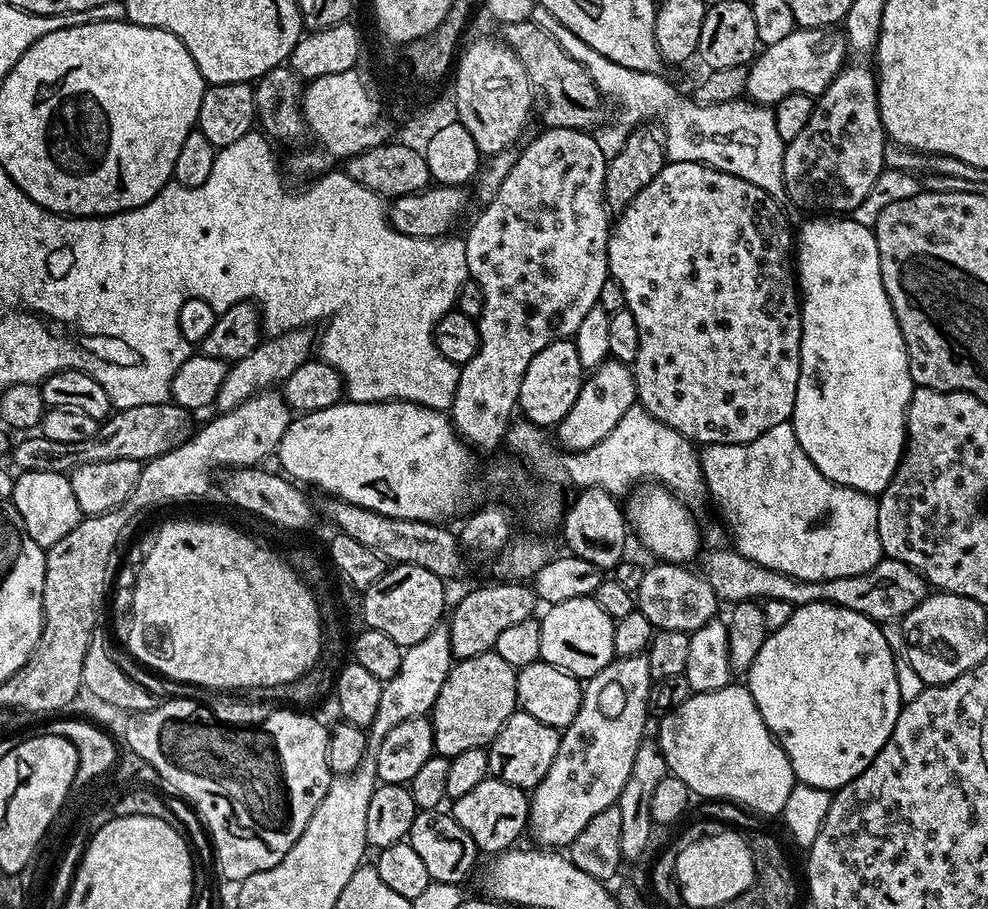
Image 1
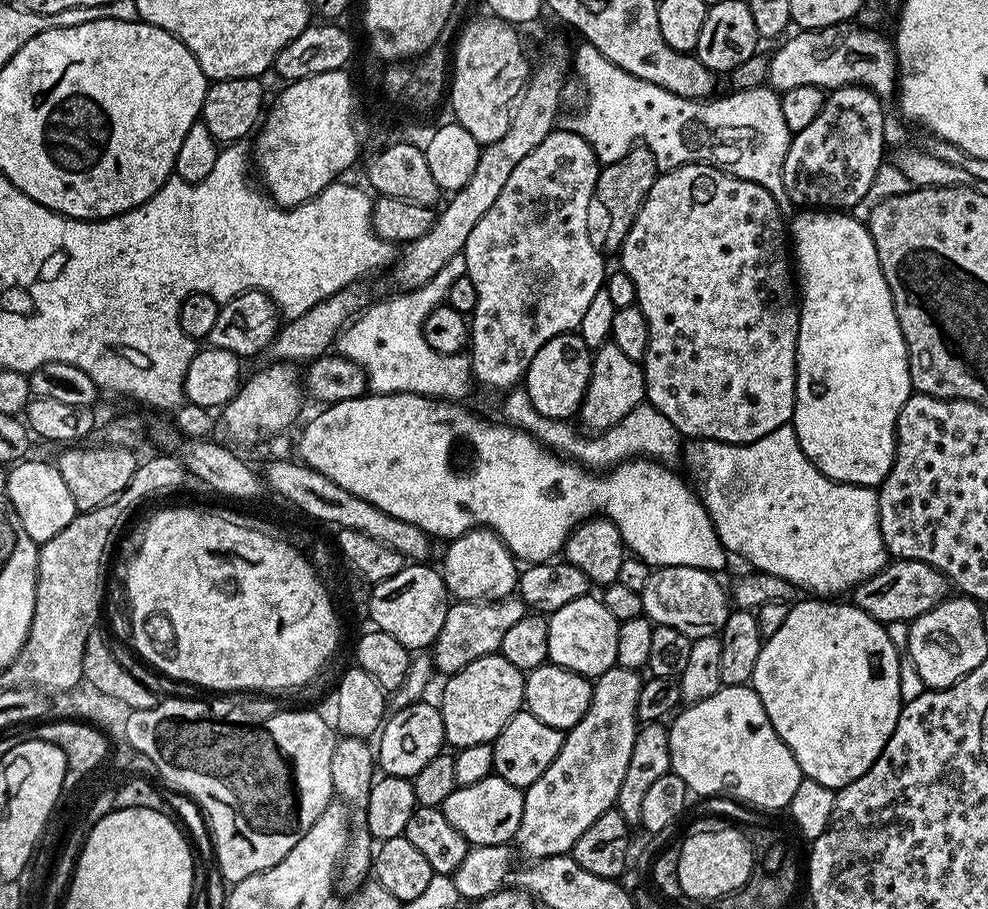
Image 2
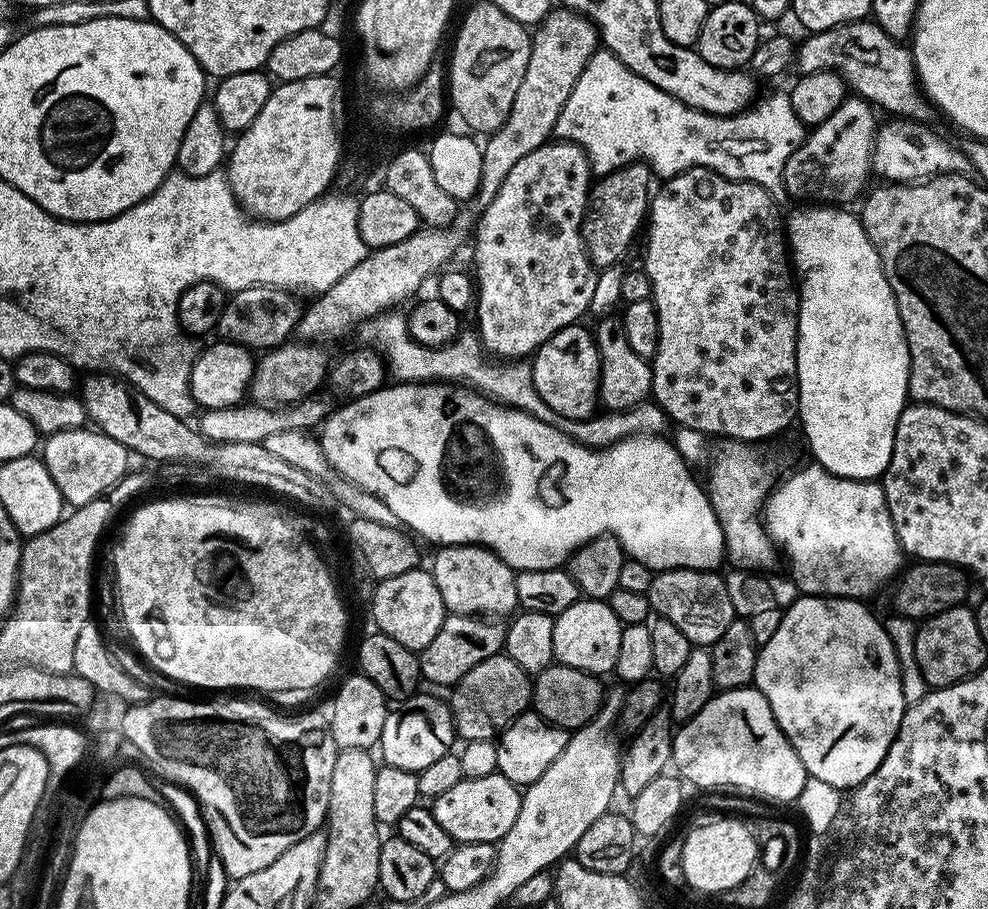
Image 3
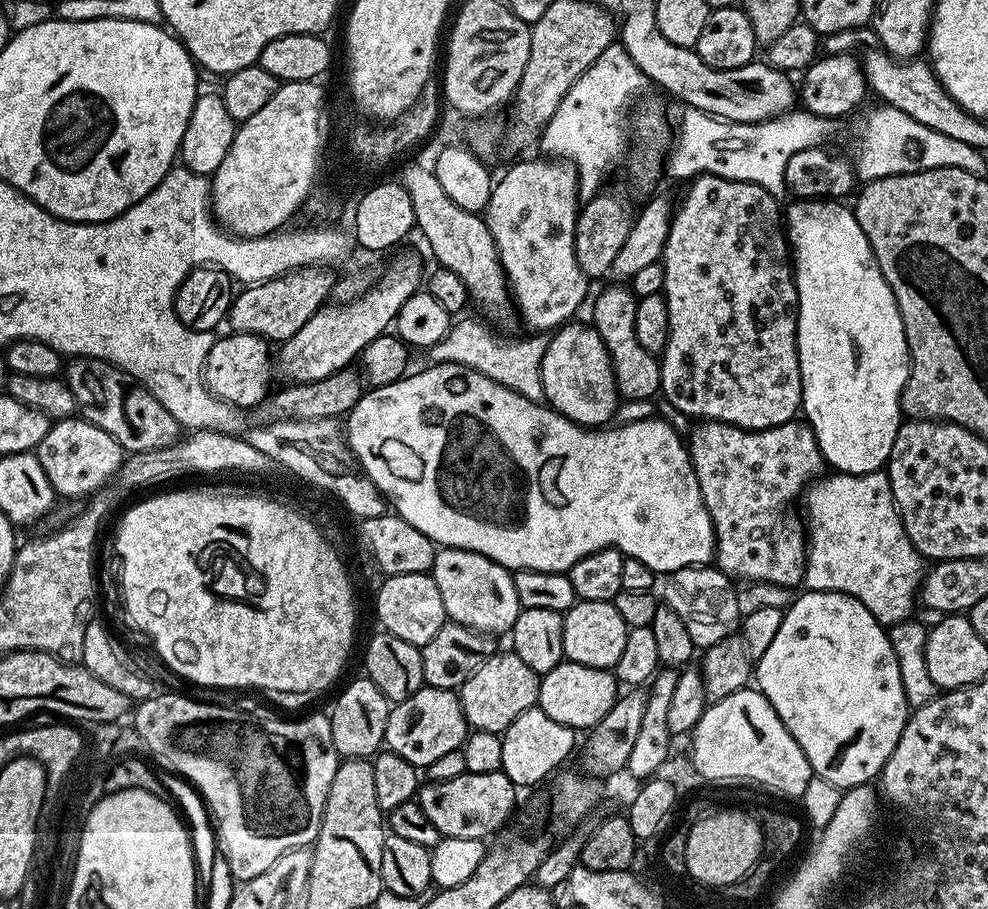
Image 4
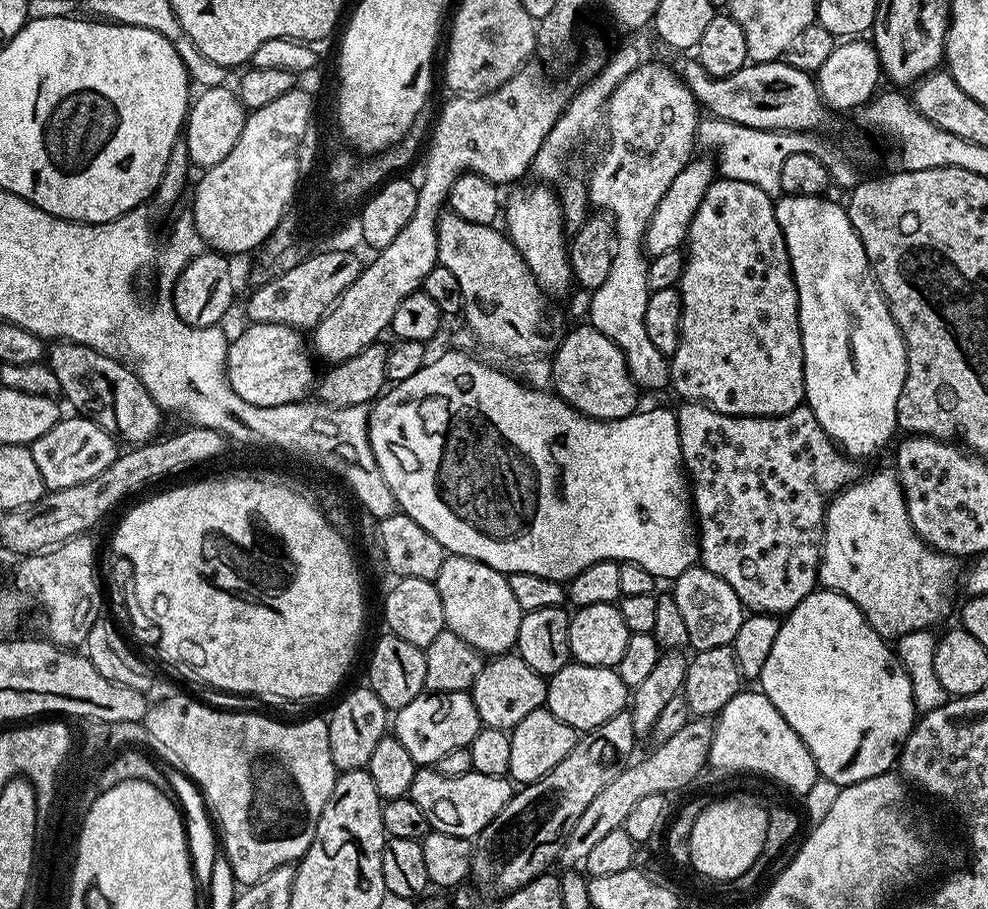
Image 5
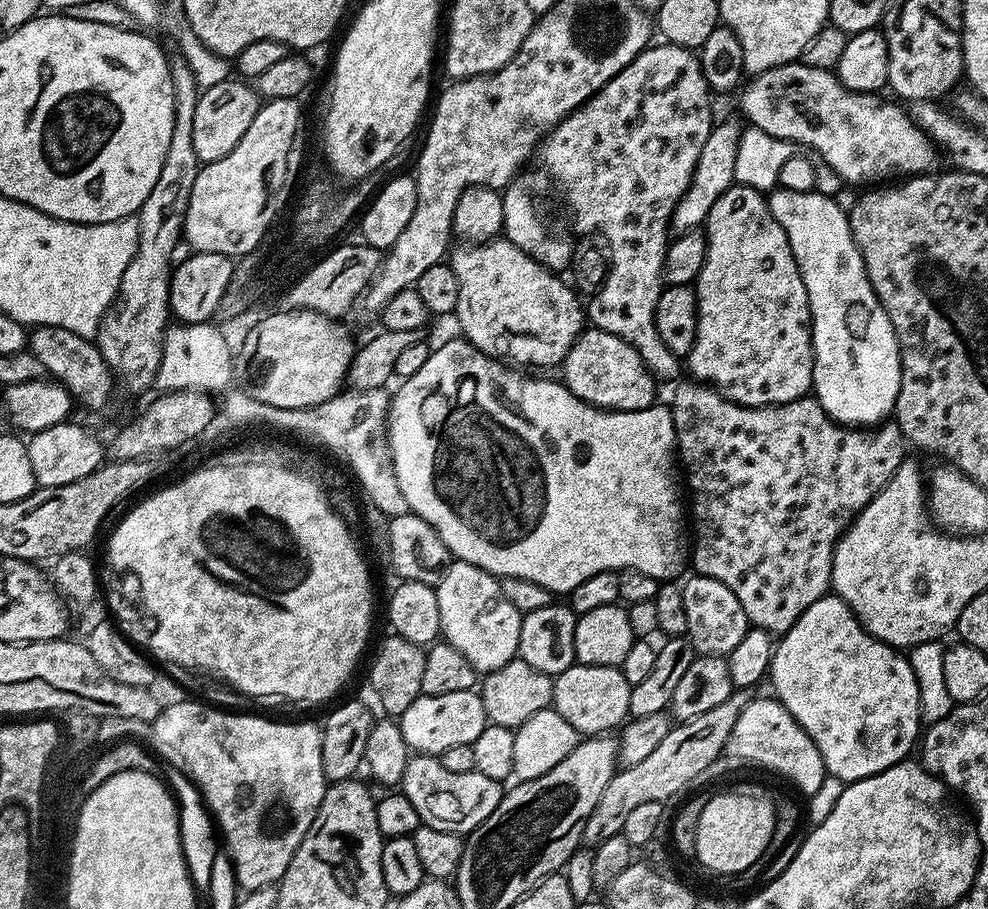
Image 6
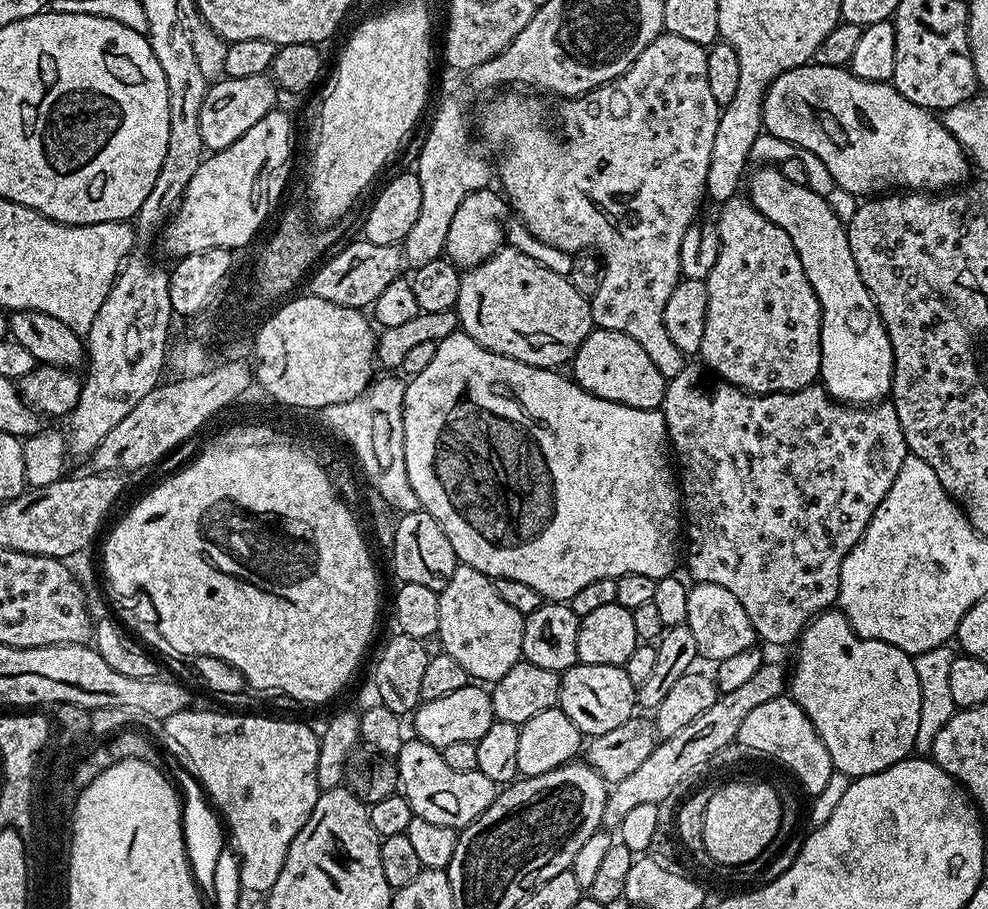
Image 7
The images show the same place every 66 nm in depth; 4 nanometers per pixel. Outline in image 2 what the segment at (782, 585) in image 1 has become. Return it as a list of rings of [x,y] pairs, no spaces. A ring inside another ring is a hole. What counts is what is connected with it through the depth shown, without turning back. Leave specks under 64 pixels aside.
[[[899,558],[885,564],[882,571],[866,578],[850,592],[851,603],[885,626],[890,622],[916,620],[926,614],[926,610],[934,610],[934,606],[949,599],[949,596],[950,581],[938,569],[926,562]]]

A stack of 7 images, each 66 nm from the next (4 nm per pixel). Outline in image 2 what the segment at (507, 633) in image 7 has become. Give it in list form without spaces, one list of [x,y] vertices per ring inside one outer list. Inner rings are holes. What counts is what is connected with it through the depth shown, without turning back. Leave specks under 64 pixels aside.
[[[472,528],[449,539],[447,544],[442,575],[449,597],[456,600],[501,600],[517,591],[518,561],[497,532],[488,528]]]

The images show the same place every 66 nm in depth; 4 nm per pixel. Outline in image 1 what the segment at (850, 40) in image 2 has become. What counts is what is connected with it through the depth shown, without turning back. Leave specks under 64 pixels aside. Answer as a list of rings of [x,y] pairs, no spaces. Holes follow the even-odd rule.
[[[797,26],[786,38],[767,45],[748,68],[746,96],[749,101],[774,106],[786,94],[806,94],[817,98],[839,74],[849,59],[848,42],[839,27],[802,28]]]

